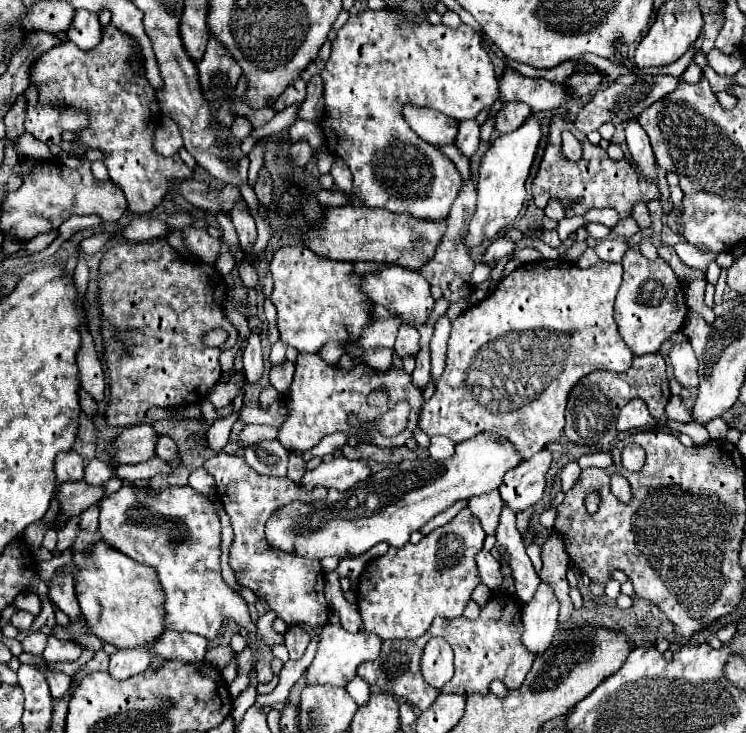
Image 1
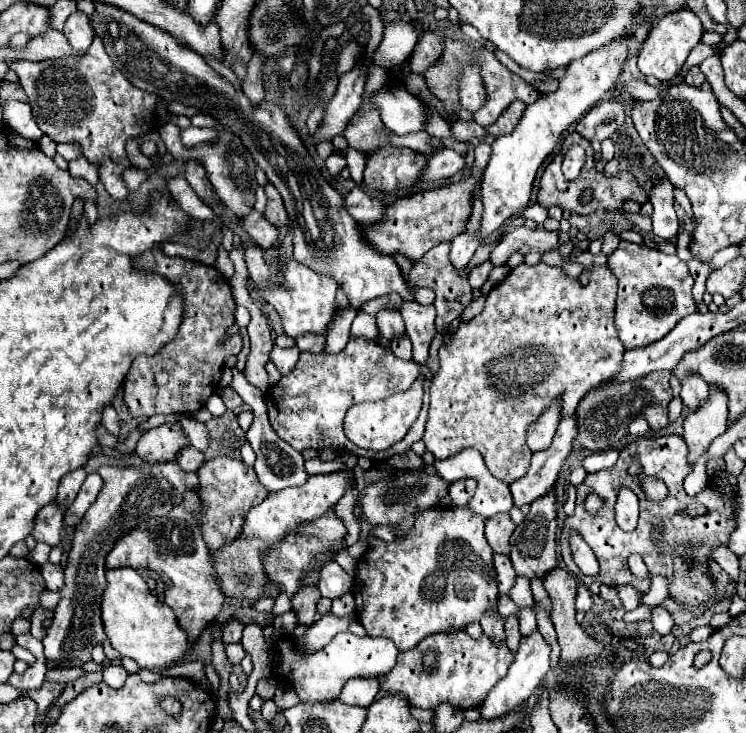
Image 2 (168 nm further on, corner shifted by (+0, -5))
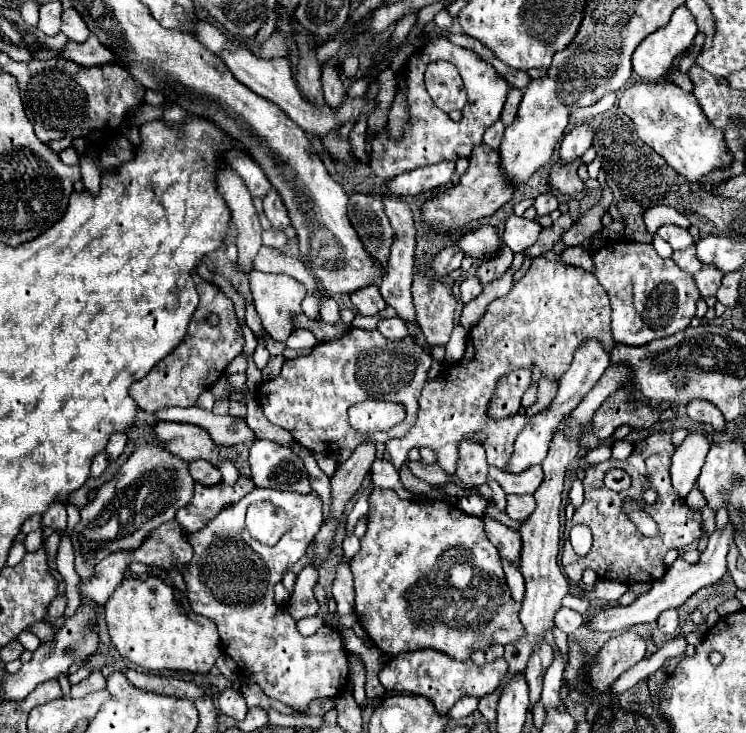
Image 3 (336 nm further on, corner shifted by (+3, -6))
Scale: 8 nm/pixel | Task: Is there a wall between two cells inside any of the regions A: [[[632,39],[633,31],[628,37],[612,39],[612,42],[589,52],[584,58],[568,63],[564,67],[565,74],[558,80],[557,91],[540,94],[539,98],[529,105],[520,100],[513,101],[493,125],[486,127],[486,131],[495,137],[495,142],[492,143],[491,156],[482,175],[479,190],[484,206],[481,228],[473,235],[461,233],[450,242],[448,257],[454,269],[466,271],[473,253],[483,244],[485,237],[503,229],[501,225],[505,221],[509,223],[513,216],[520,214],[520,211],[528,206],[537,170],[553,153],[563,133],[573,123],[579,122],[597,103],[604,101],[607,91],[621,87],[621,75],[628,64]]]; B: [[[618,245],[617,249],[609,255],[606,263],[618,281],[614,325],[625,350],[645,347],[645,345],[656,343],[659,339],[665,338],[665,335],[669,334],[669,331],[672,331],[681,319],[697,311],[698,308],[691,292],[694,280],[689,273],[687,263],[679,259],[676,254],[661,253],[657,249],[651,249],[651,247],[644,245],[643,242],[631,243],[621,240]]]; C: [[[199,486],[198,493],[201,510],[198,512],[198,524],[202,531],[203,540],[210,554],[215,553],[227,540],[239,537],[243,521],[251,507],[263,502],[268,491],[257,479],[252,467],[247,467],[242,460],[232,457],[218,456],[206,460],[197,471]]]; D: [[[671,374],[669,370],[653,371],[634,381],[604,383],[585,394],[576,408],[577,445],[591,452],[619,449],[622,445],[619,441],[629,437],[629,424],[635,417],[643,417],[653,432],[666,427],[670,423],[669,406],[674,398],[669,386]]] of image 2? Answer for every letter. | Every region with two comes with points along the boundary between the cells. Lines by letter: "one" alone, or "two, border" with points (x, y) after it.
A: two, border (527, 105), (516, 125), (508, 133), (500, 134), (495, 138)
B: one
C: one
D: one

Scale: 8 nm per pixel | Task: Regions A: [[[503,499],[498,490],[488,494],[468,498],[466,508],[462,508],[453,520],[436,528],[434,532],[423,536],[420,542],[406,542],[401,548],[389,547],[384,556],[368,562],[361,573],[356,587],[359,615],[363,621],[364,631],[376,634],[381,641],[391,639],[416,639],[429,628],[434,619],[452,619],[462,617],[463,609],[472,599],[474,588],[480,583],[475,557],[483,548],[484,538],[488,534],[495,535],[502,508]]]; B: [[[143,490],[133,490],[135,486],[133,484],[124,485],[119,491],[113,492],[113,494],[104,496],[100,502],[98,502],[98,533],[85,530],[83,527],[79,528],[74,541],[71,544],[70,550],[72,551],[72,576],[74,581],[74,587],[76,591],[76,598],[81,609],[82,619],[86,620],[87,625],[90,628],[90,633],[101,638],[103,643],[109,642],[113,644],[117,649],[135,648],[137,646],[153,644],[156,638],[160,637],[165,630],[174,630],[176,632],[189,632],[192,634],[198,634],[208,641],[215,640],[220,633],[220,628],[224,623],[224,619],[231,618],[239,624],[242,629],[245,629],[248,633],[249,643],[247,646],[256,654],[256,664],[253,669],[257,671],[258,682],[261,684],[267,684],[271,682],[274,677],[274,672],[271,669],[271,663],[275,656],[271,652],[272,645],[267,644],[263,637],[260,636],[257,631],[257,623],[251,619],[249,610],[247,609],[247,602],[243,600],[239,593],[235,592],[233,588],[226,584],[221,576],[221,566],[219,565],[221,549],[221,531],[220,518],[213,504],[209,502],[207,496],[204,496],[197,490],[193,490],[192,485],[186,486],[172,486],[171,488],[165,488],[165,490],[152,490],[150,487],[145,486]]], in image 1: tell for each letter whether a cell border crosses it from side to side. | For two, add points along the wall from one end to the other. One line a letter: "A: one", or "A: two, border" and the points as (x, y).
A: two, border (467, 507), (479, 521), (482, 530), (486, 534)
B: two, border (98, 533), (114, 549), (149, 565), (155, 571), (163, 595), (161, 609), (165, 629)

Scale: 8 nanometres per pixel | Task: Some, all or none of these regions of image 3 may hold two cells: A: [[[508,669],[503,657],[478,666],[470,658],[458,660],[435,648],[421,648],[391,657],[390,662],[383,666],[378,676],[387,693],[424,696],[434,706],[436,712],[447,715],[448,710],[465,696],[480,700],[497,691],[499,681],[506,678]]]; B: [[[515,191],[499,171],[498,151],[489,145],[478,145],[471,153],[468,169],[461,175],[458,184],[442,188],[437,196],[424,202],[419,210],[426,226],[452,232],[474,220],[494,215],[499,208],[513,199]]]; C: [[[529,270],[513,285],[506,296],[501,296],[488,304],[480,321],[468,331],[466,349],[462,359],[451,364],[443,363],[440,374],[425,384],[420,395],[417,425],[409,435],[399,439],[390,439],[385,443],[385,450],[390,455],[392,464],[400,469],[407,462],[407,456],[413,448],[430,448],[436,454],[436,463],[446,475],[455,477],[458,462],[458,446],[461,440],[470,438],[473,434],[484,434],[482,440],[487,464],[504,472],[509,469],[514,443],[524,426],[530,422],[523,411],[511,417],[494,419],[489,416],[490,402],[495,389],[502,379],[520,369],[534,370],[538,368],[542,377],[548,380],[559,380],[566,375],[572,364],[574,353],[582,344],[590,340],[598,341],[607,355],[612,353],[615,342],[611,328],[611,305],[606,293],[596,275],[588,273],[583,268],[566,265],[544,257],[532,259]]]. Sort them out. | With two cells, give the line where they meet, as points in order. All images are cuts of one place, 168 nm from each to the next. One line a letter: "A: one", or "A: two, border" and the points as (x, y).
A: one
B: one
C: one

